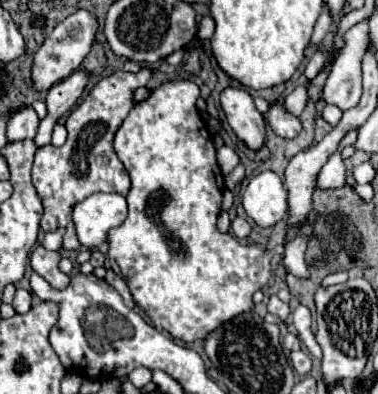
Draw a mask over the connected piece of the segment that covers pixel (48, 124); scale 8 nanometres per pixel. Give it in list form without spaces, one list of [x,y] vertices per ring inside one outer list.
[[[75,70],[69,78],[57,82],[53,88],[49,88],[47,98],[45,98],[47,116],[41,120],[37,136],[33,138],[37,148],[51,144],[53,126],[61,120],[63,114],[67,114],[77,104],[77,100],[81,98],[85,86],[89,84],[89,76],[91,74],[87,70]]]

